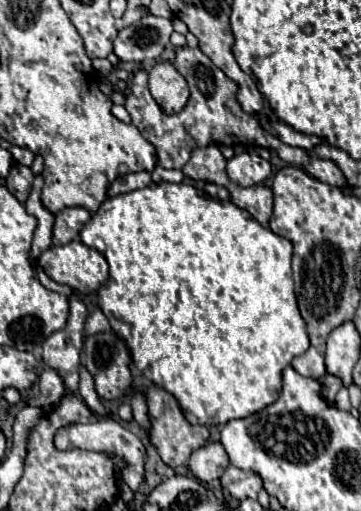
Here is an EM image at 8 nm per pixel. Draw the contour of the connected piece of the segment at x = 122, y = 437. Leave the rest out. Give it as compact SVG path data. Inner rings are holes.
M101 418L93 424L73 424L73 426L67 426L63 430L57 432L57 438L55 438L55 446L59 450L67 450L67 448L83 448L83 450L93 450L93 452L99 452L99 450L107 450L107 452L115 452L121 460L123 460L123 478L127 482L127 486L135 492L139 488L139 484L143 482L143 474L145 474L145 462L147 462L147 452L145 452L145 446L141 444L141 440L131 434L127 428L123 428L117 420L113 418Z

